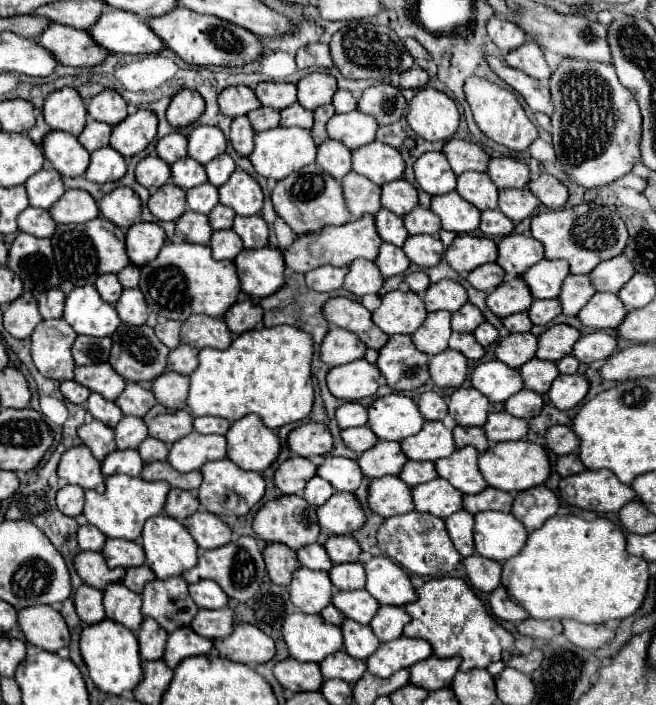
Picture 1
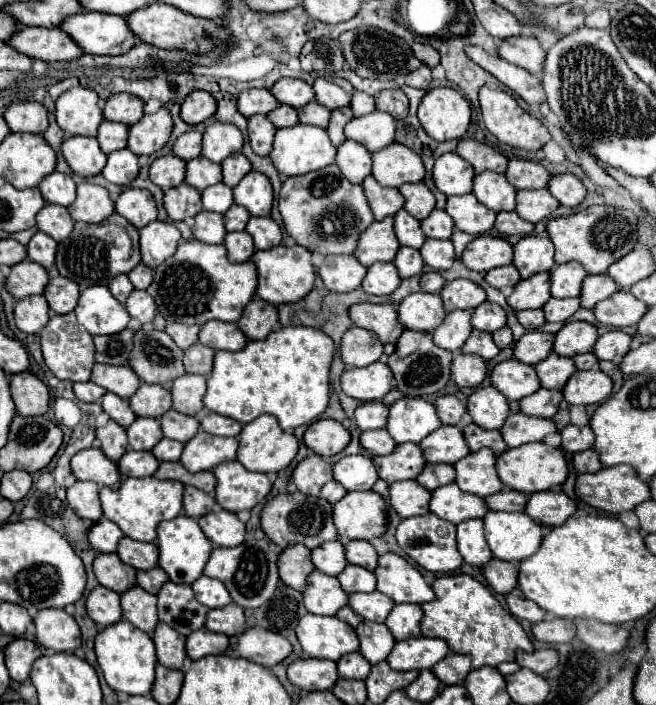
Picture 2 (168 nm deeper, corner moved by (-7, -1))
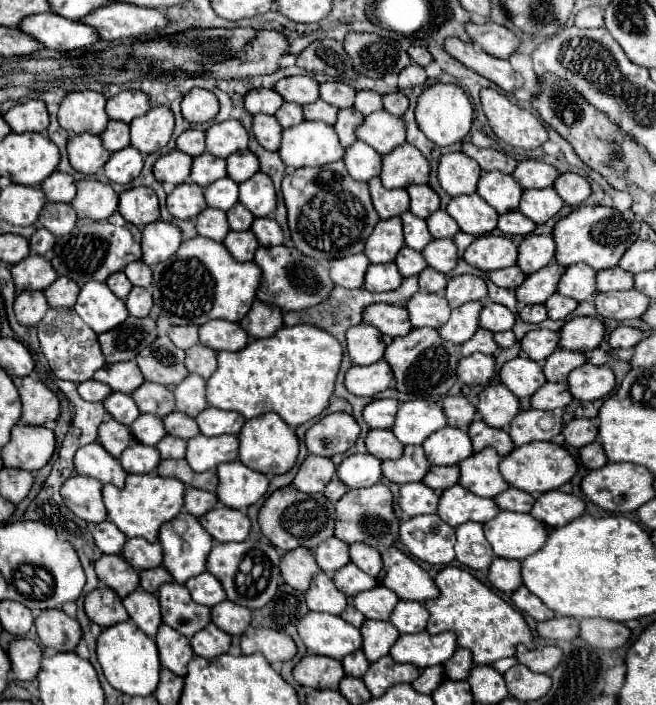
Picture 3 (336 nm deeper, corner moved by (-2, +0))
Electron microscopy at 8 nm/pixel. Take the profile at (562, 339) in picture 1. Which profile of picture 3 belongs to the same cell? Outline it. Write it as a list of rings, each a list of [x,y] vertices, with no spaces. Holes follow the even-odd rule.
[[[572,318],[560,330],[560,346],[566,350],[588,352],[600,346],[604,340],[604,322],[600,318]]]

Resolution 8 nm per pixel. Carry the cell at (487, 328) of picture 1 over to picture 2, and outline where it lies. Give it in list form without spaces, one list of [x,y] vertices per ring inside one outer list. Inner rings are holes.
[[[501,327],[501,329],[497,329],[497,331],[493,333],[493,341],[495,341],[495,345],[497,345],[499,349],[505,349],[505,347],[509,347],[509,345],[513,343],[511,329],[509,329],[509,327]]]

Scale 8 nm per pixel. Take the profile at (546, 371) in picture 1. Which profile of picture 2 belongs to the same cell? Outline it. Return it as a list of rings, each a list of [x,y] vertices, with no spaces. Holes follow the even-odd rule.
[[[549,353],[547,359],[535,365],[537,377],[541,381],[541,387],[561,391],[567,383],[567,379],[575,373],[575,365],[571,357],[561,357],[555,353]]]

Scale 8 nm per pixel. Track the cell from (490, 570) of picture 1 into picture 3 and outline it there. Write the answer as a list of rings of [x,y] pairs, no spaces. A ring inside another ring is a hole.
[[[494,558],[490,566],[488,580],[500,590],[500,592],[514,592],[522,586],[520,576],[520,562],[506,560],[506,558]]]

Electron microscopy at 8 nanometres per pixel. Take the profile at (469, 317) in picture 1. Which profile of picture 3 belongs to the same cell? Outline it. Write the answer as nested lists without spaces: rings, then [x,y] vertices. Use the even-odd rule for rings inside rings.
[[[486,302],[480,314],[480,326],[490,330],[490,332],[504,332],[512,330],[516,322],[516,316],[502,304],[496,302]]]

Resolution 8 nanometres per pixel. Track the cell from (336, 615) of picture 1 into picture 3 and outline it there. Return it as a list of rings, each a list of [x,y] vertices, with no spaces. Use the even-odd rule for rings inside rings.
[[[348,604],[346,606],[346,610],[340,614],[346,622],[350,622],[352,626],[356,626],[356,628],[360,628],[362,626],[362,622],[364,622],[364,614],[360,614],[358,610],[354,610],[354,606],[352,604]]]

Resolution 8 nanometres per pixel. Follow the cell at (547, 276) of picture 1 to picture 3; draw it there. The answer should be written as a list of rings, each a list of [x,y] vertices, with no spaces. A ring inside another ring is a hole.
[[[574,264],[568,266],[564,276],[560,278],[558,292],[564,296],[570,296],[578,302],[590,300],[590,296],[598,294],[596,288],[596,270],[590,268],[588,264]]]

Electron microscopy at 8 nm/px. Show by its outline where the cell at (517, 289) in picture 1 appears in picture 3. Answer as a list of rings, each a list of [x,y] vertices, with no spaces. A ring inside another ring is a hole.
[[[556,264],[544,266],[542,270],[526,276],[526,282],[516,290],[516,298],[520,304],[544,304],[554,292],[564,274],[564,268]]]

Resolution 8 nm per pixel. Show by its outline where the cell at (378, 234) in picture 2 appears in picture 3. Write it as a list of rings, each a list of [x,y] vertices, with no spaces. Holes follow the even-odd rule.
[[[390,218],[380,220],[370,238],[366,240],[364,254],[374,264],[386,264],[394,262],[398,250],[404,246],[404,234],[402,234],[402,220]]]

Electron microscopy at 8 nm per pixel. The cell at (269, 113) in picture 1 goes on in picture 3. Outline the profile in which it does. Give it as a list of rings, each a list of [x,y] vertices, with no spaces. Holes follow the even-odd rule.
[[[284,102],[282,108],[276,112],[276,118],[278,122],[284,126],[284,128],[290,128],[290,126],[296,126],[304,120],[304,114],[302,114],[302,106],[300,104],[288,104]]]

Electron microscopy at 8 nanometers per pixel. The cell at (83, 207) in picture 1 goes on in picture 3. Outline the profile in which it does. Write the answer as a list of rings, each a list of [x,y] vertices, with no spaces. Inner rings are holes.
[[[82,180],[78,182],[78,194],[72,202],[80,218],[90,220],[106,220],[118,208],[118,194],[110,184],[98,180]]]

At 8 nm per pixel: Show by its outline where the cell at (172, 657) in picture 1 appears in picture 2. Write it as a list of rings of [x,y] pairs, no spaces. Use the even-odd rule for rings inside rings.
[[[199,629],[195,633],[191,633],[187,637],[187,643],[185,643],[185,651],[187,651],[187,657],[189,659],[201,659],[201,657],[207,657],[207,655],[217,655],[217,653],[223,653],[229,645],[229,637],[227,635],[221,635],[221,633],[211,633],[207,629]]]

